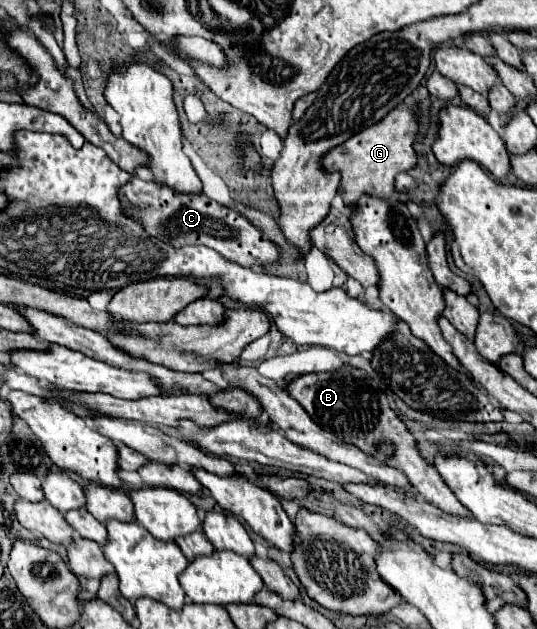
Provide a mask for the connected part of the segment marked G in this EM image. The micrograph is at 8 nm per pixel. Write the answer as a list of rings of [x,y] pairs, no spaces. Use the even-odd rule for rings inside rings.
[[[401,104],[399,108],[391,110],[381,122],[375,126],[369,126],[349,138],[347,142],[331,148],[327,154],[321,158],[321,168],[325,172],[339,172],[341,174],[341,198],[347,208],[357,206],[357,200],[367,194],[375,196],[381,200],[387,200],[395,192],[395,176],[399,172],[405,172],[415,166],[415,150],[413,150],[413,140],[417,134],[417,118],[413,108]]]

